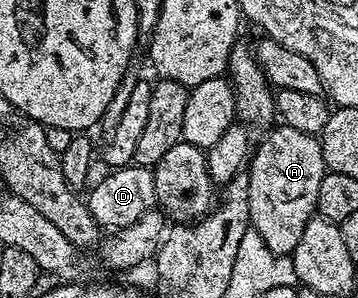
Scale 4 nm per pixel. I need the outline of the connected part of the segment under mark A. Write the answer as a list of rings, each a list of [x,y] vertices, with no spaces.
[[[283,124],[265,134],[268,135],[258,142],[246,167],[250,226],[262,236],[272,254],[290,256],[298,248],[306,224],[317,213],[318,192],[326,173],[324,157],[317,135],[297,132]]]

